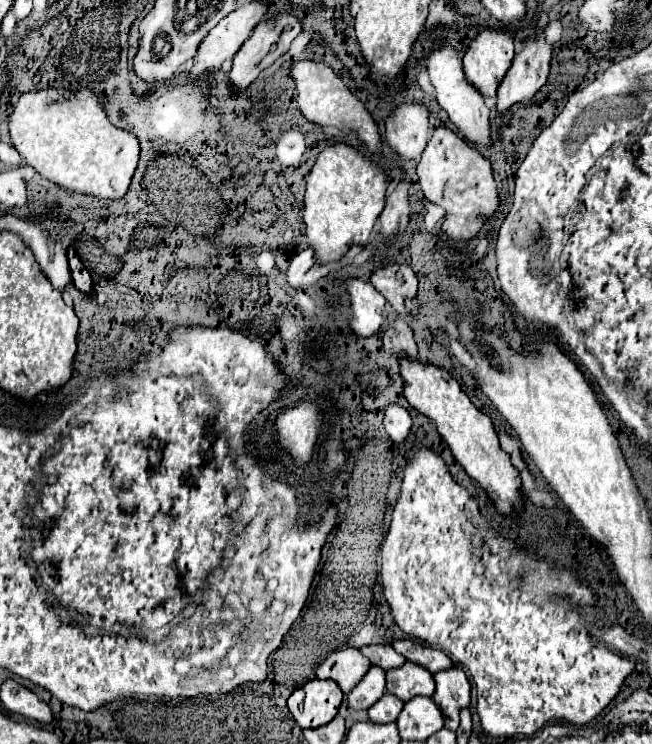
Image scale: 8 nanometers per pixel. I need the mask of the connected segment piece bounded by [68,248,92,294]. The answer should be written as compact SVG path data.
M70 248L68 250L68 260L70 260L70 274L72 274L72 280L76 284L78 290L86 292L86 294L92 294L92 280L90 280L90 274L88 270L82 266L80 258L76 256L76 252Z

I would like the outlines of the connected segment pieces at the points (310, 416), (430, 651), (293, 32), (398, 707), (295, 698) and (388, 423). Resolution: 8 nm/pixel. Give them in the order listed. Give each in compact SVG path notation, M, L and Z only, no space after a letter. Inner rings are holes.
M298 402L294 408L286 408L276 418L276 444L280 448L286 448L294 456L298 466L304 466L314 454L320 424L320 410L310 402Z
M396 640L392 644L392 648L398 654L402 654L406 660L424 666L432 674L436 674L440 670L446 670L446 668L452 668L452 660L444 652L440 652L436 648L422 646L422 644L412 642L412 640Z
M280 12L274 18L262 20L254 28L254 34L238 50L238 54L234 58L234 64L232 64L232 70L230 70L230 84L236 86L238 90L244 90L250 82L256 80L256 76L262 70L266 70L276 58L280 58L282 54L286 54L290 50L290 44L300 34L300 30L302 30L302 24L292 12ZM270 22L272 22L272 26L270 26Z
M384 694L374 706L368 708L368 716L376 724L390 724L396 722L398 714L402 712L404 702L398 700L394 694Z
M310 680L288 698L288 710L300 728L320 728L336 714L344 694L334 680Z
M390 404L384 410L384 428L394 442L404 442L406 436L410 434L410 426L412 426L412 418L408 416L406 408L398 404Z

